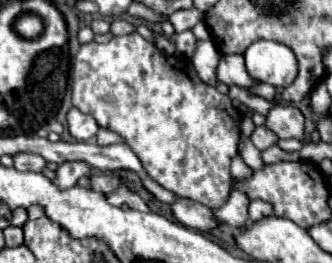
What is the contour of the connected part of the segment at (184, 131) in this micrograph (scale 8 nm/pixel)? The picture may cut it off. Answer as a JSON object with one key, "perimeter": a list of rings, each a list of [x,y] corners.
{"perimeter":[[[113,36],[105,44],[83,44],[75,56],[73,70],[72,108],[91,114],[99,126],[121,134],[133,152],[141,158],[147,174],[163,188],[175,192],[179,198],[189,198],[209,208],[221,208],[231,194],[229,164],[237,154],[241,136],[241,114],[231,110],[231,100],[213,86],[207,86],[195,74],[191,60],[165,56],[157,46],[139,36]]]}

